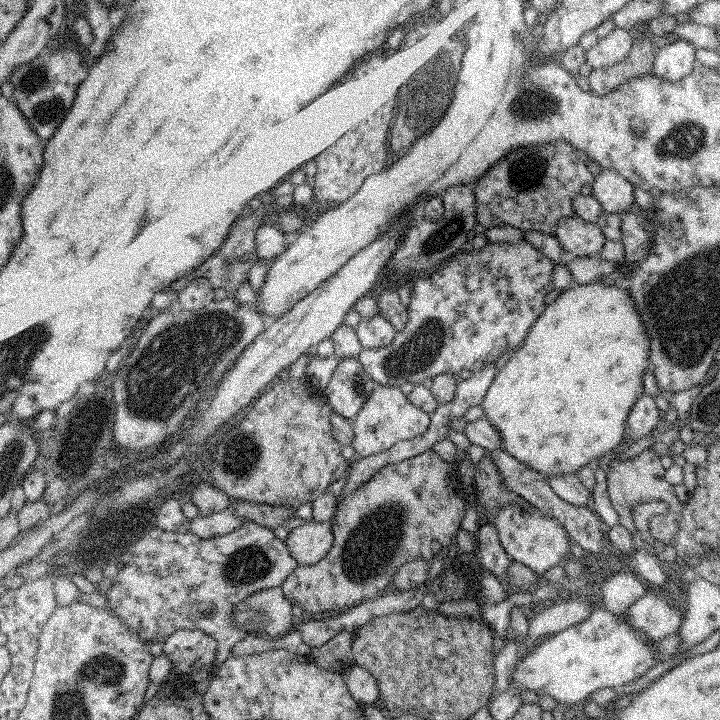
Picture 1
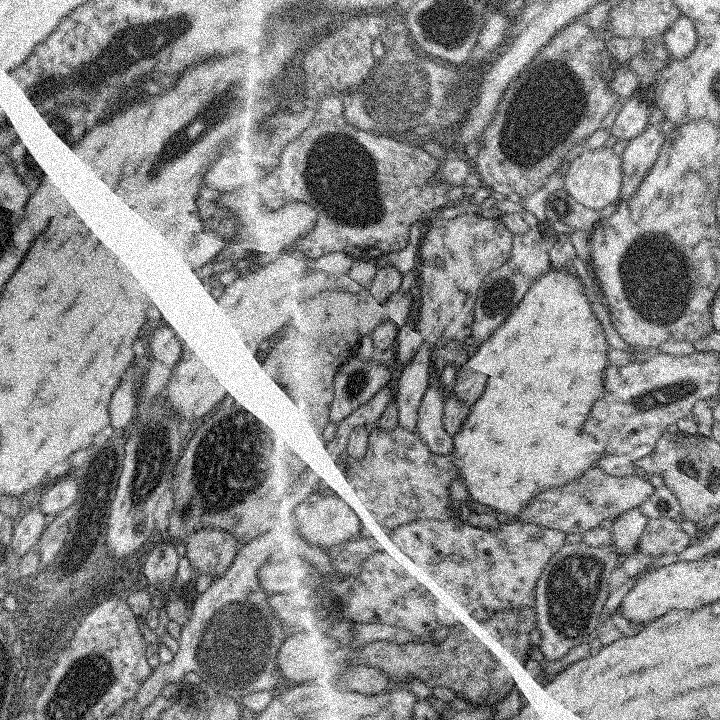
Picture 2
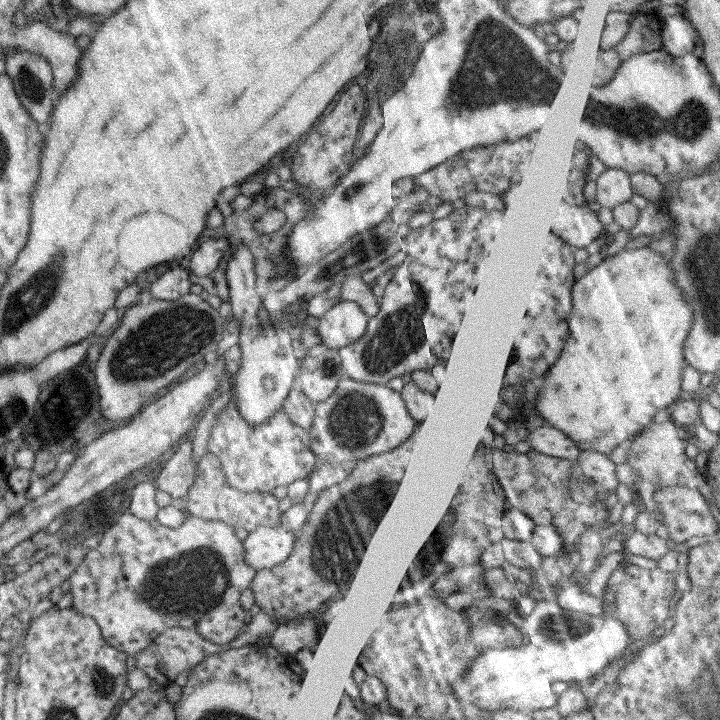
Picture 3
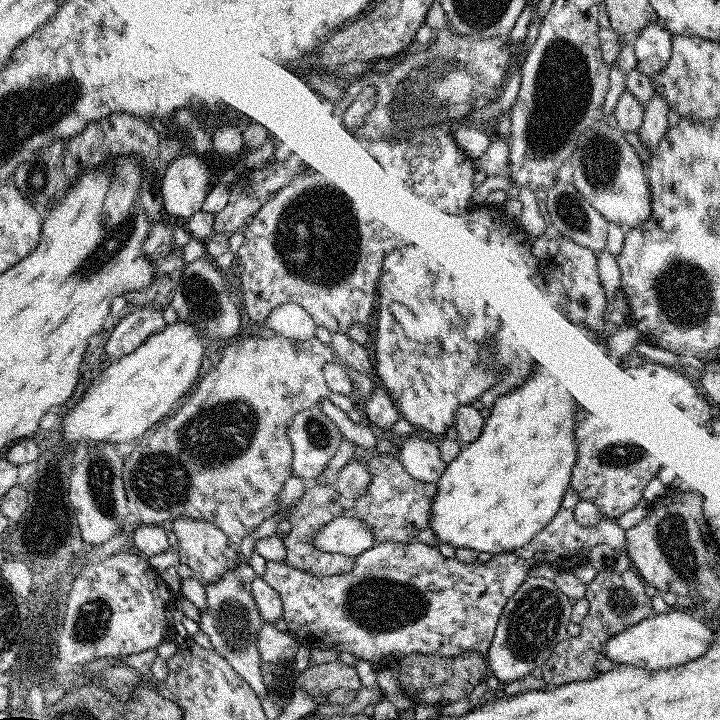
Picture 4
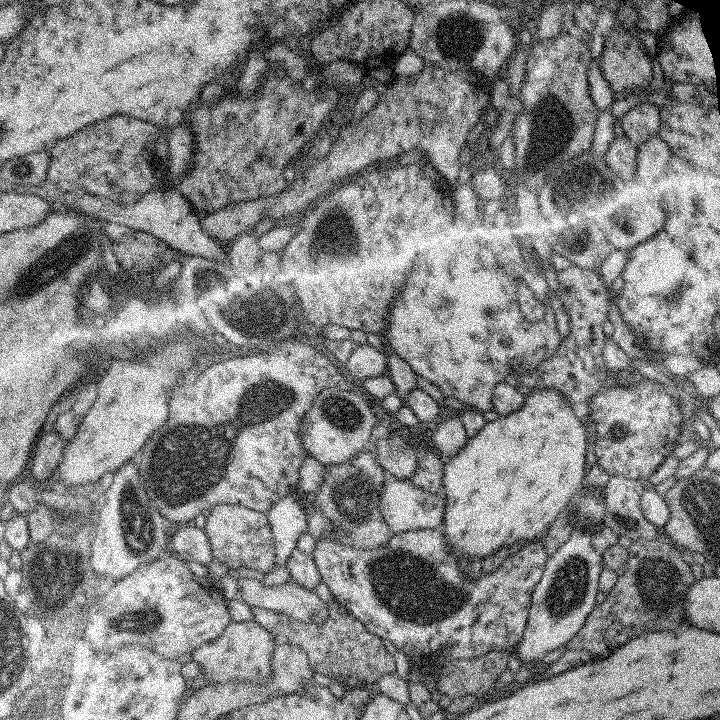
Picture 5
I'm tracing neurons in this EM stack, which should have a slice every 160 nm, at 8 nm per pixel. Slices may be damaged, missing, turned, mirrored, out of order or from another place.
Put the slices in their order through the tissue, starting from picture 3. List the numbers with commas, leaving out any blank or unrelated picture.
3, 1, 2, 4, 5

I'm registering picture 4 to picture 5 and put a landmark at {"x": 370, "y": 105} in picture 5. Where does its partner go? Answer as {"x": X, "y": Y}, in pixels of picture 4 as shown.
{"x": 393, "y": 85}

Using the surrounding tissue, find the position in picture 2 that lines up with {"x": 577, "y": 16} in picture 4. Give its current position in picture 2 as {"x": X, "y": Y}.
{"x": 583, "y": 30}

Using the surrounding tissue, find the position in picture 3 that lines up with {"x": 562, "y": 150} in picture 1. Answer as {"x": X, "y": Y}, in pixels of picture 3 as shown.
{"x": 534, "y": 121}

